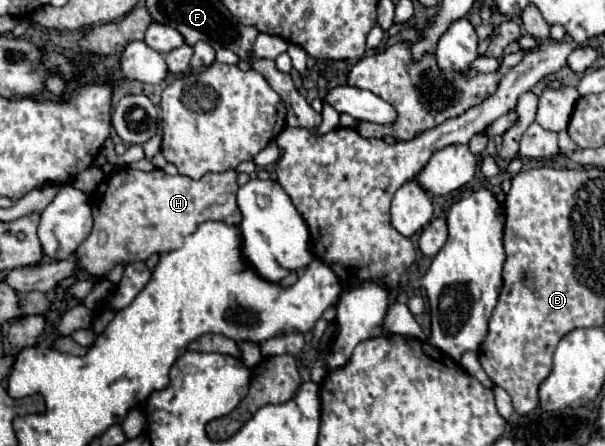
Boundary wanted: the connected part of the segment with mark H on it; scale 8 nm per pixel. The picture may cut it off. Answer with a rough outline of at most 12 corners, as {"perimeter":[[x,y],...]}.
{"perimeter":[[120,169],[90,195],[74,253],[102,279],[238,225],[236,171]]}

